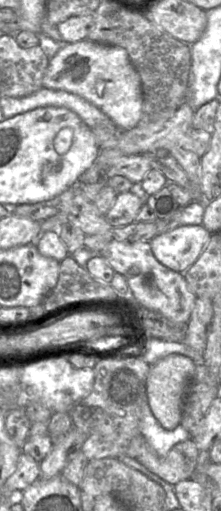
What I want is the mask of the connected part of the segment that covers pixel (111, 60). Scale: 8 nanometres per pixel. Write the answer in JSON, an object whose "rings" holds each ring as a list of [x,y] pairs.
{"rings":[[[89,39],[63,44],[50,58],[42,86],[68,91],[86,99],[105,113],[120,130],[136,127],[142,116],[141,78],[128,52],[120,46],[100,44]]]}

